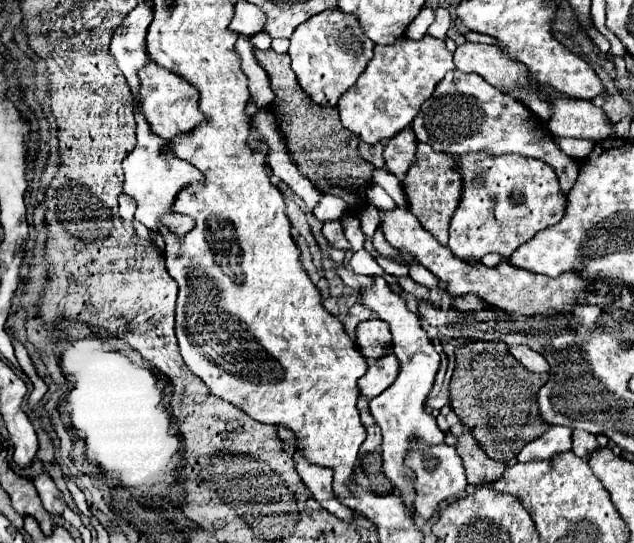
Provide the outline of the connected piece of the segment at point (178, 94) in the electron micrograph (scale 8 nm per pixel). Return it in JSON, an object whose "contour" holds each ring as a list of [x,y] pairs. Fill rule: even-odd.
{"contour":[[[152,59],[146,67],[140,69],[140,109],[144,117],[148,119],[152,131],[166,141],[170,141],[178,133],[188,133],[194,129],[198,123],[204,121],[204,115],[198,111],[198,91],[186,83],[182,77],[158,67]]]}

